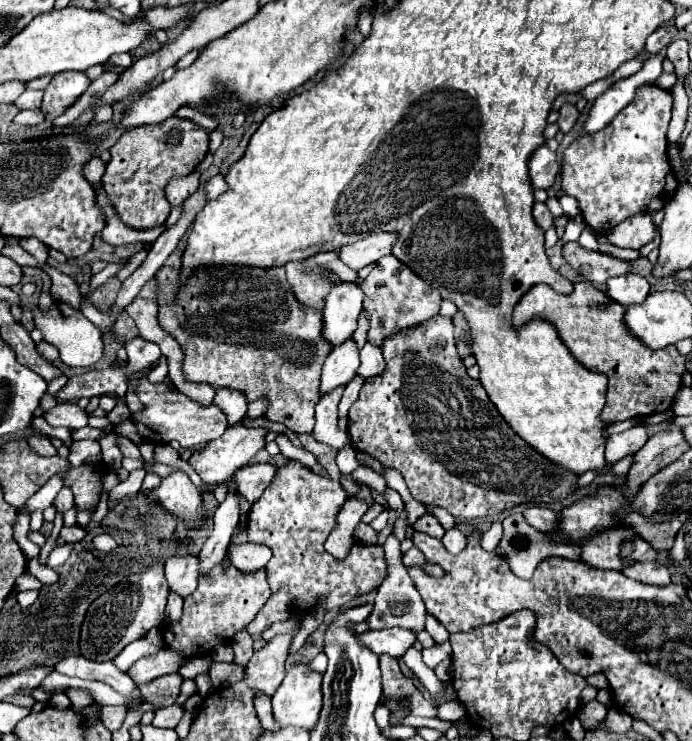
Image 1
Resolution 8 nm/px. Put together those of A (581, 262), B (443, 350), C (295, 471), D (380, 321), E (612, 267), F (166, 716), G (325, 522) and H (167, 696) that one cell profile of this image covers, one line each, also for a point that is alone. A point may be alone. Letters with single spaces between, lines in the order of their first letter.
A E
B
C G
D
F
H

